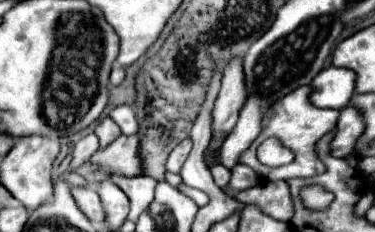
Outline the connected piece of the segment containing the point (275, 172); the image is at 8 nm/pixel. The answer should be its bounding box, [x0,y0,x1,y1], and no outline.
[240,86,340,182]

